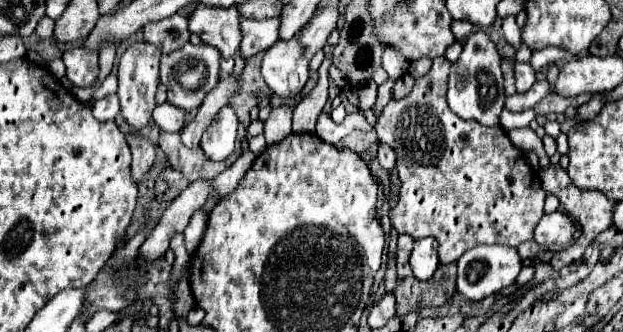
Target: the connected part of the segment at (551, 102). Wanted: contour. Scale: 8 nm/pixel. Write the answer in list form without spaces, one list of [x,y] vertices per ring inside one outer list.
[[[550,92],[546,98],[542,98],[536,106],[534,112],[538,116],[550,116],[550,114],[564,114],[570,106],[578,108],[582,104],[586,104],[592,98],[592,94],[580,94],[580,96],[572,96],[572,98],[562,98],[554,92]]]

